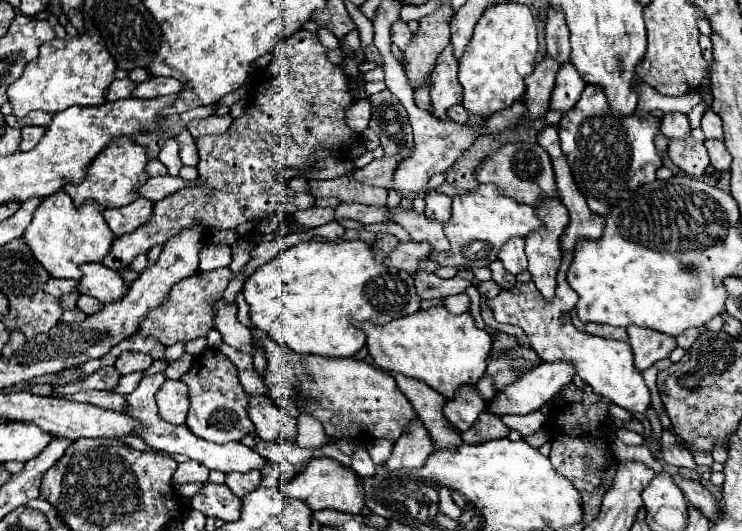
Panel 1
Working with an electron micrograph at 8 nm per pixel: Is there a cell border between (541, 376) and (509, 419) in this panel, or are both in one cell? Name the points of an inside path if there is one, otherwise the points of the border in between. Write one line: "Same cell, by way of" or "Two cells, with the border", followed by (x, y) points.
Two cells, with the border (501, 417), (503, 417), (505, 414), (530, 414), (536, 412), (537, 410), (540, 410), (546, 403), (550, 403)

